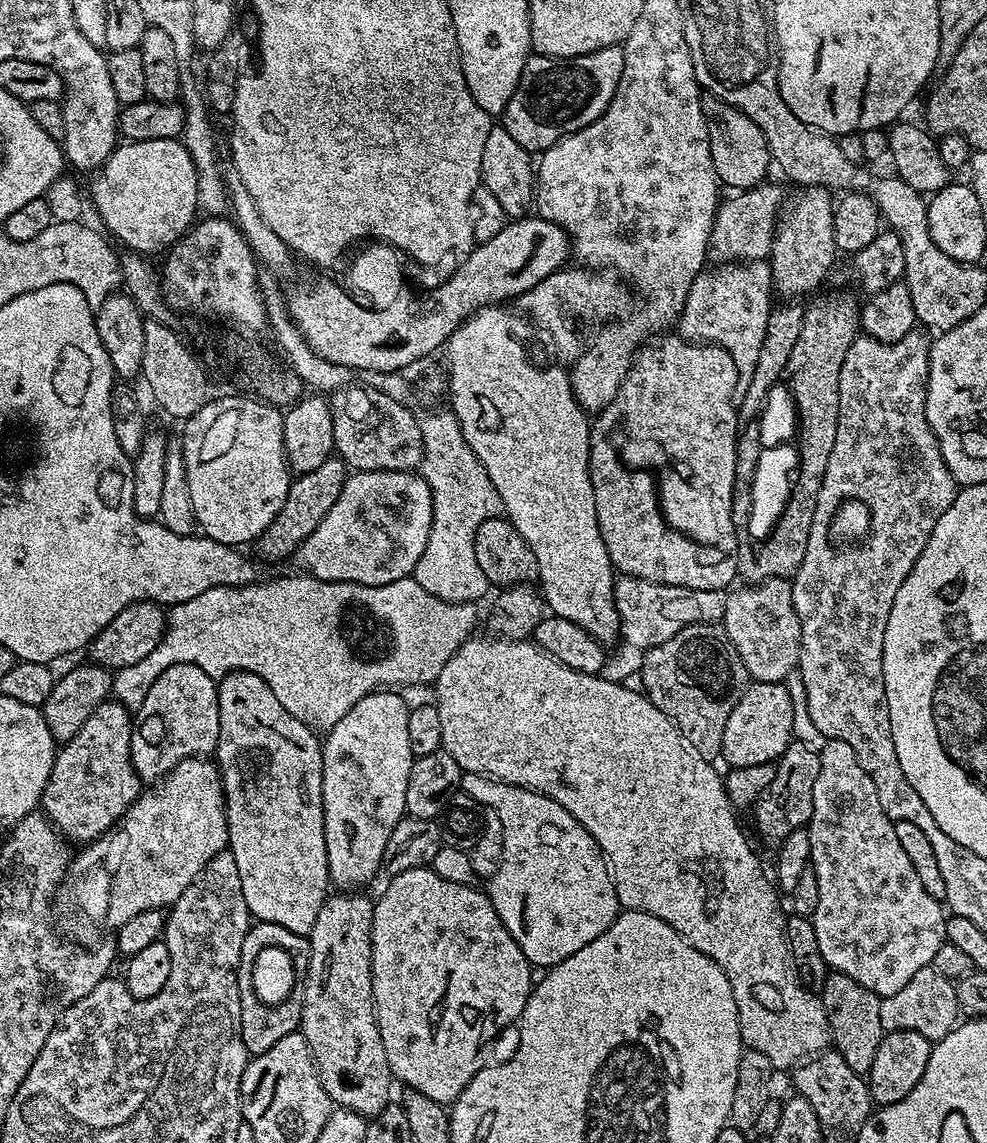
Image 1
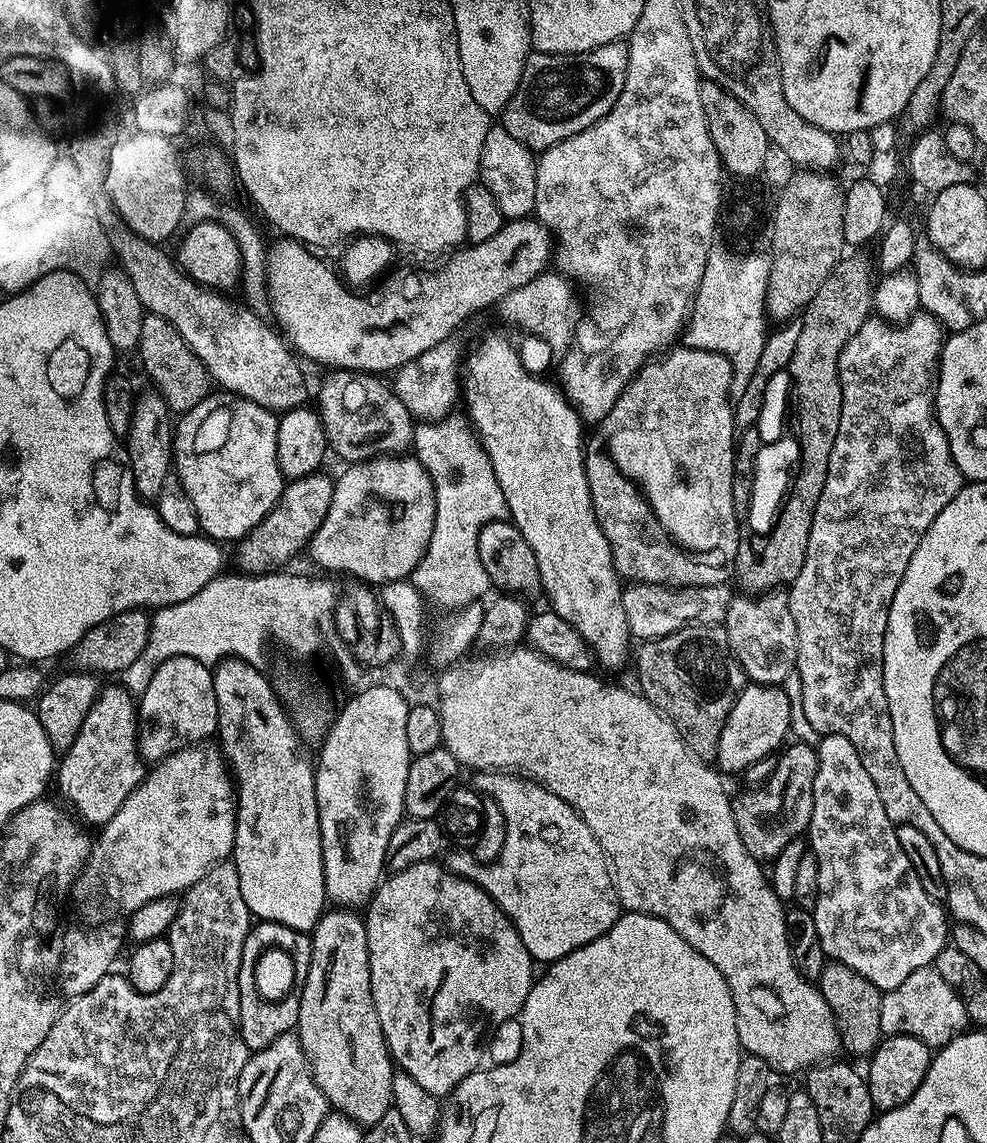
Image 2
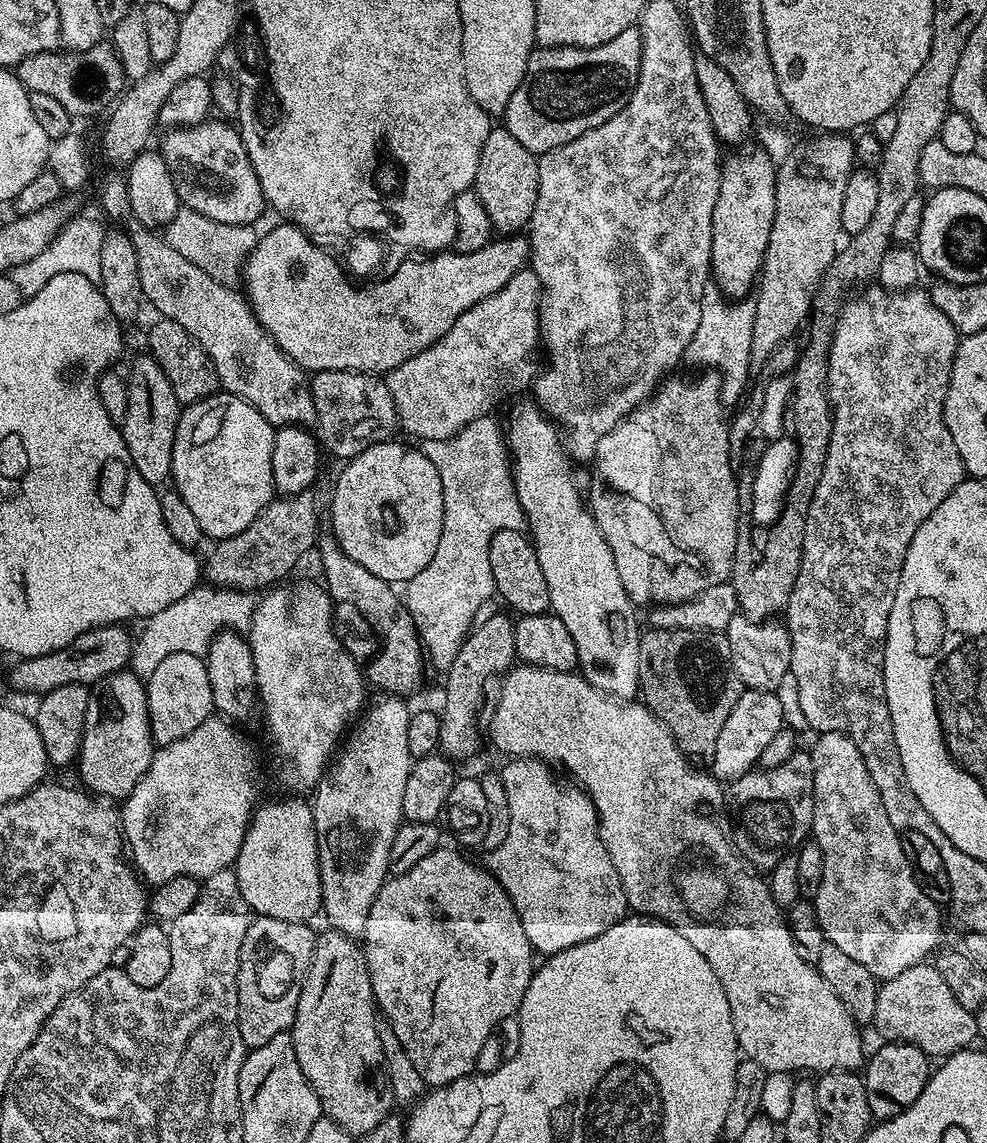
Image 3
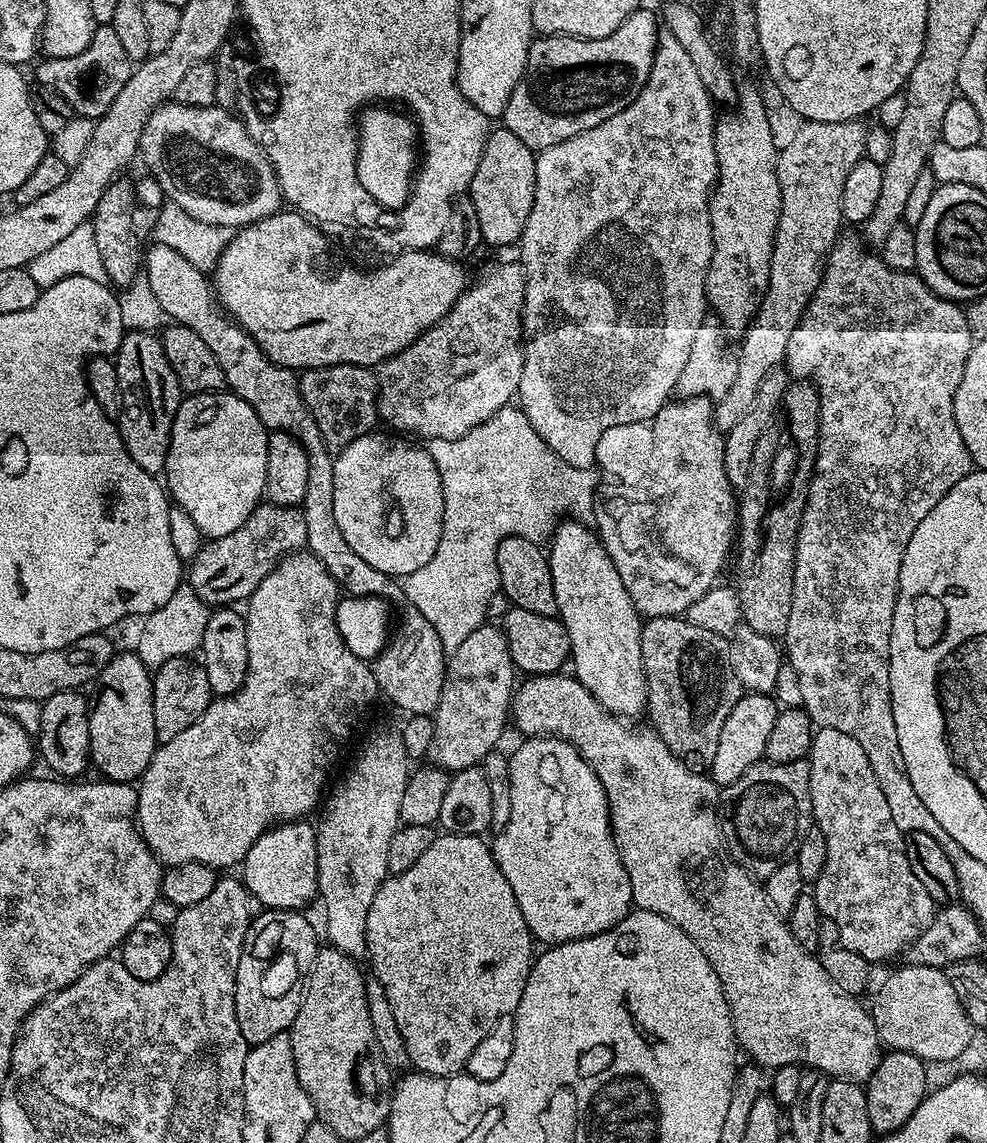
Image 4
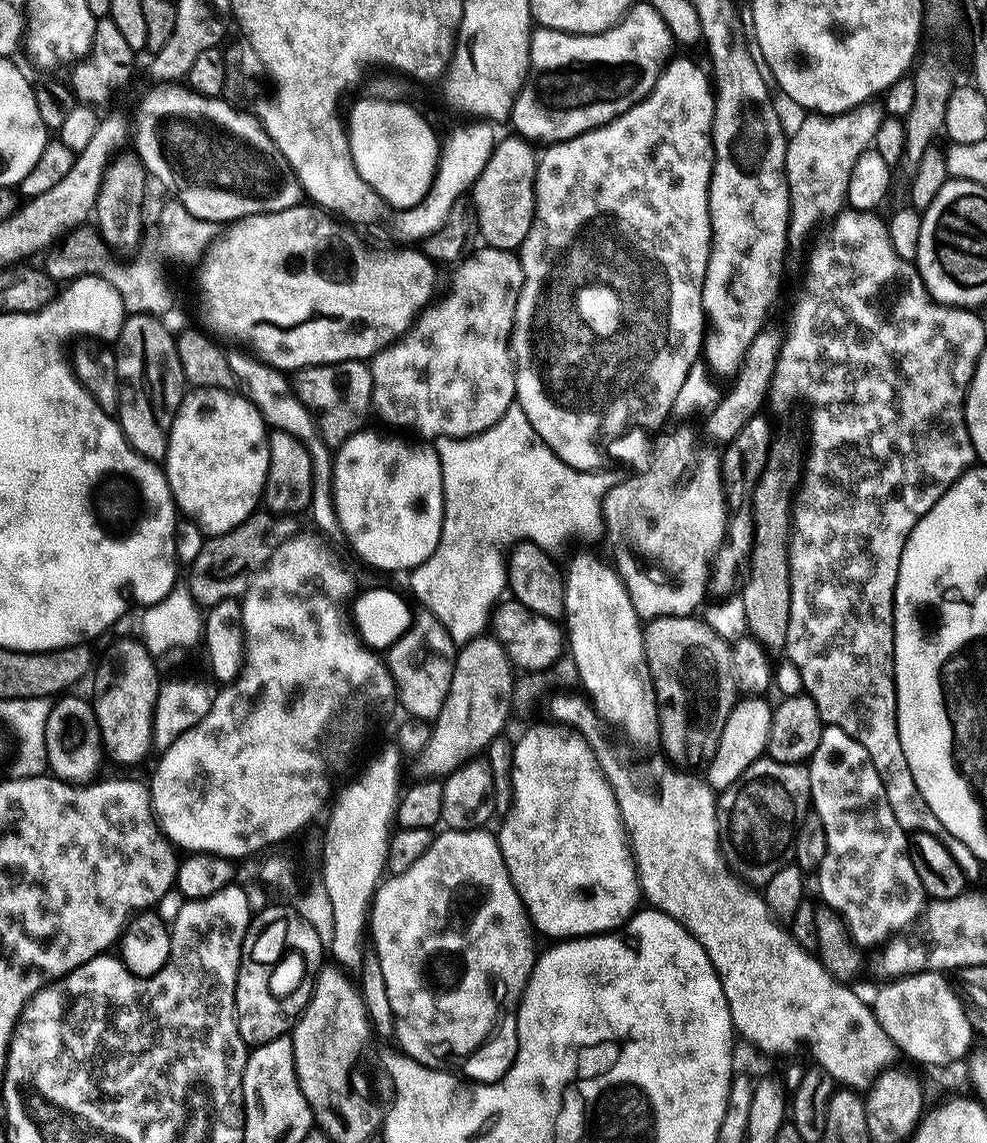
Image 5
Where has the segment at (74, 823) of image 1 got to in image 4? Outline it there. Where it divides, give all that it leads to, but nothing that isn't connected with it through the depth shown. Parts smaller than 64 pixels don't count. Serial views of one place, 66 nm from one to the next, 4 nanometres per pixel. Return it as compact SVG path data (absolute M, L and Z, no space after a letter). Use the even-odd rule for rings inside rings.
M117 651L106 662L94 681L96 697L93 695L88 709L91 763L108 782L136 782L144 775L158 741L154 730L153 673L143 664L135 651Z

